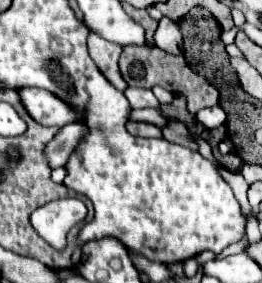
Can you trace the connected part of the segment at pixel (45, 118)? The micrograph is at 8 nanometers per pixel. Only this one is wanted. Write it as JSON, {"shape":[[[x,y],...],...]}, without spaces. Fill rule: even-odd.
{"shape":[[[26,87],[26,89],[20,89],[18,93],[28,115],[40,125],[64,127],[66,123],[72,123],[78,117],[72,107],[68,107],[62,99],[58,99],[46,89]]]}

